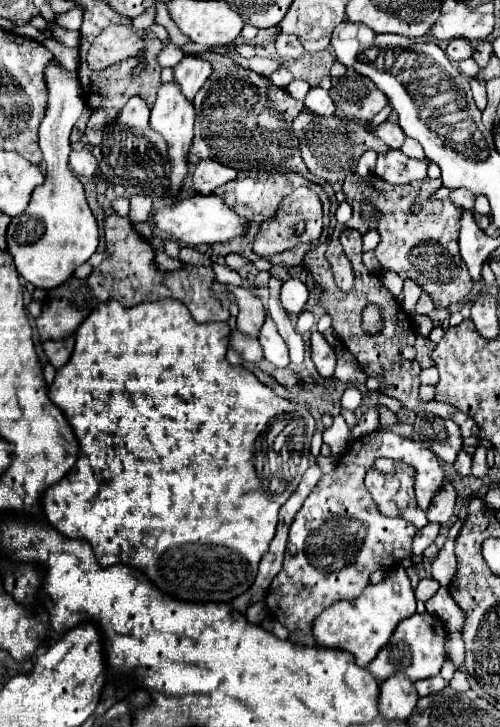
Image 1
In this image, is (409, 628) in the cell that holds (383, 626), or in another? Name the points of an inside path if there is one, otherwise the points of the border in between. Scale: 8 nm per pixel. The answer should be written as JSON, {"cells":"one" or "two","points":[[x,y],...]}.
{"cells":"two","points":[[366,668],[376,658],[378,651],[382,650],[386,643],[389,643],[390,637],[394,634],[394,629],[396,629],[398,623],[417,613]]}

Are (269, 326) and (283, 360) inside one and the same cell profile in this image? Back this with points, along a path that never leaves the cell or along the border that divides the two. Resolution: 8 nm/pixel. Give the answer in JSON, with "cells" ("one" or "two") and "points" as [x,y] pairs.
{"cells":"one","points":[[274,345]]}

